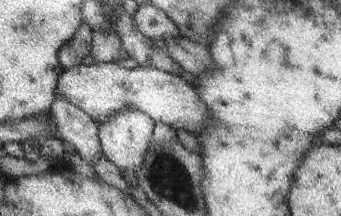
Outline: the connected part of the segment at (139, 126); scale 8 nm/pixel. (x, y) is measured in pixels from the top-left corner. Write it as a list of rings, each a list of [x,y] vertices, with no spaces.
[[[129,108],[112,115],[98,125],[100,151],[120,172],[140,168],[152,139],[154,124],[147,115]]]

